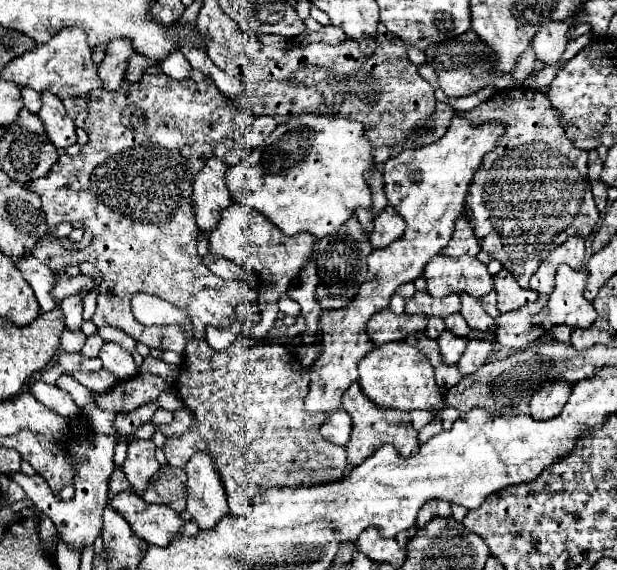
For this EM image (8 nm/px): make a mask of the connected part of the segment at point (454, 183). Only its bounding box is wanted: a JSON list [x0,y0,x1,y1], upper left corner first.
[304,117,504,413]

